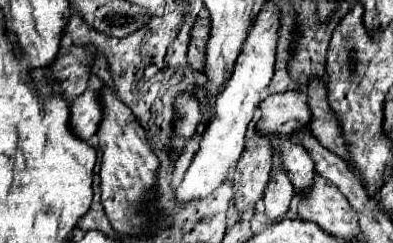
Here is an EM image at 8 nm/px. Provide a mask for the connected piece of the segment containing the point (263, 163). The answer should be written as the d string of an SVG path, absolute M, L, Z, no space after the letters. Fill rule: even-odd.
M256 135L246 141L244 153L234 169L234 203L238 213L256 209L256 203L264 197L264 189L270 181L272 165L272 145L268 137Z

